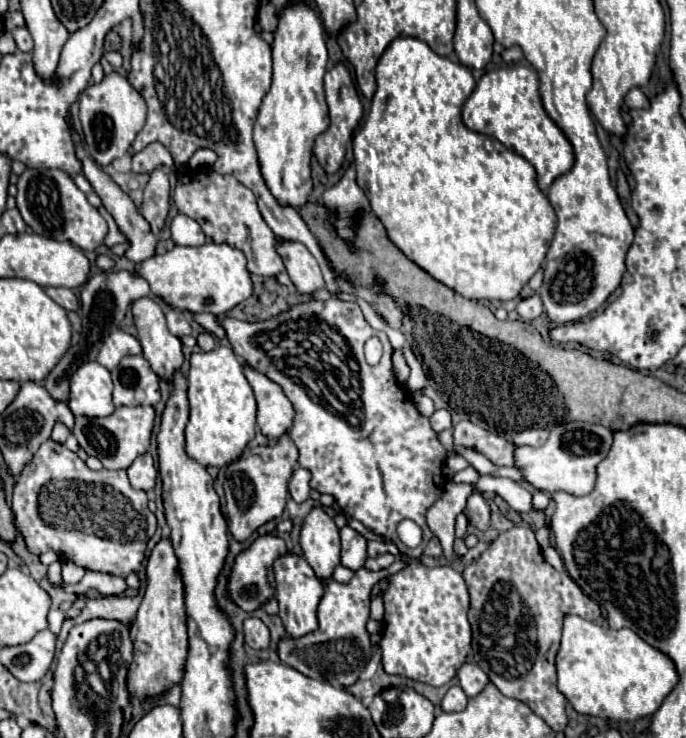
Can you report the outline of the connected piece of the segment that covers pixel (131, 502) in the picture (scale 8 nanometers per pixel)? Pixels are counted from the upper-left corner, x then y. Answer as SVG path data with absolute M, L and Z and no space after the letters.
M53 440L43 442L33 460L25 464L13 488L11 506L33 554L57 550L87 570L121 578L139 570L147 540L157 526L155 514L147 508L145 492L131 488L125 470L93 472L75 452Z

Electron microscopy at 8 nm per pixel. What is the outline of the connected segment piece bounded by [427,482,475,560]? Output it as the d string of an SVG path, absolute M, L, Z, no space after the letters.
M449 482L441 494L441 498L427 510L427 524L431 532L439 538L443 546L443 554L447 560L455 560L457 556L453 554L453 528L455 528L455 518L463 512L467 496L475 490L473 484L458 484Z

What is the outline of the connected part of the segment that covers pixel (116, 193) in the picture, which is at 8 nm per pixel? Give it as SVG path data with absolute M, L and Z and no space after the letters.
M75 134L75 144L77 144L77 156L79 156L79 160L83 162L83 174L85 174L85 178L93 184L93 188L95 188L95 192L99 194L99 198L103 200L103 206L109 210L109 214L115 218L115 222L117 222L117 226L119 226L119 230L125 234L125 238L127 238L127 242L129 242L129 248L127 248L127 252L125 252L125 256L131 260L131 262L135 262L135 264L141 264L145 258L151 258L151 256L155 256L155 248L157 248L157 236L149 230L149 222L145 222L145 218L141 218L141 214L139 214L139 210L135 208L135 204L133 204L133 200L93 162L93 160L89 160L89 154L83 150L83 146L81 146L81 140L79 140L79 136Z

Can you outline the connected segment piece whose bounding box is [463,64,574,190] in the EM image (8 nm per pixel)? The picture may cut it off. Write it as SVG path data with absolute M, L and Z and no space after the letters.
M515 64L483 74L473 94L463 104L463 122L469 130L497 138L505 148L513 148L537 172L537 184L547 190L551 182L569 171L574 163L573 148L561 130L553 124L541 104L539 78L529 66Z

